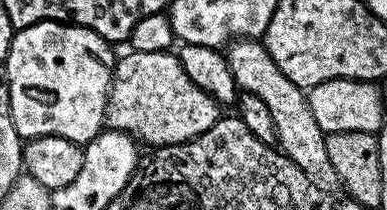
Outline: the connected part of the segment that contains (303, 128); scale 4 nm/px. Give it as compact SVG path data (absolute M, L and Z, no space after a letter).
M235 39L225 48L224 54L228 69L232 69L235 88L260 97L260 101L268 105L268 113L272 113L274 138L282 154L288 156L320 189L333 192L339 186L339 181L332 169L332 161L328 161L326 135L320 125L316 125L312 109L308 109L307 92L288 81L284 73L280 73L280 65L272 61L265 42L256 39Z

